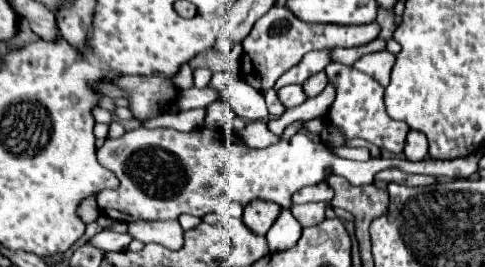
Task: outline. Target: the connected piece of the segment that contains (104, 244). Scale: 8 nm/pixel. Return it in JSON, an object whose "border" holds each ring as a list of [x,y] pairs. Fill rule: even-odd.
{"border":[[[103,229],[101,233],[97,233],[95,237],[89,239],[89,243],[93,247],[99,247],[103,251],[123,251],[127,249],[127,245],[131,243],[131,235],[129,233],[115,233],[109,229]]]}

